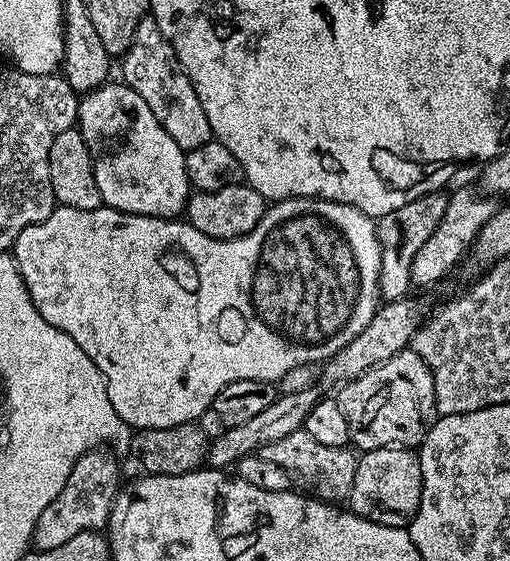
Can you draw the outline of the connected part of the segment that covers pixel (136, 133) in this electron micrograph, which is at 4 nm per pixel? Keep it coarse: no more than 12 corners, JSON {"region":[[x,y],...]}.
{"region":[[125,83],[78,102],[103,206],[174,219],[186,153]]}

